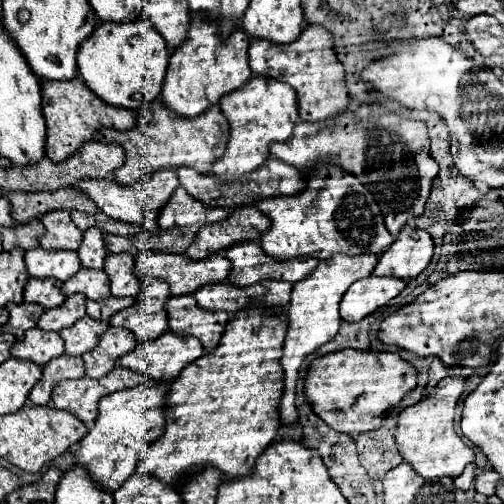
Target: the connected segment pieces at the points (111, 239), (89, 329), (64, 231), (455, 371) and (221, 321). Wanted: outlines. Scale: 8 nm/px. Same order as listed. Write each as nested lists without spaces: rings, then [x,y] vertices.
[[[103,234],[103,240],[105,240],[105,248],[107,248],[109,252],[131,252],[133,256],[138,253],[137,249],[135,249],[135,244],[133,244],[131,238],[127,238],[127,236]]]
[[[83,316],[81,320],[77,320],[77,324],[63,328],[59,334],[65,340],[65,354],[81,356],[93,350],[93,346],[99,344],[99,338],[107,328],[109,328],[109,322],[95,320],[89,316]]]
[[[53,210],[39,218],[45,226],[45,234],[39,244],[45,250],[77,250],[83,232],[73,224],[69,210]]]
[[[433,360],[429,368],[429,384],[437,384],[447,376],[463,376],[463,368],[445,368],[441,360]]]
[[[171,296],[165,304],[165,310],[171,330],[175,334],[191,334],[199,338],[207,352],[217,348],[225,324],[229,322],[227,312],[203,310],[197,306],[193,296]]]

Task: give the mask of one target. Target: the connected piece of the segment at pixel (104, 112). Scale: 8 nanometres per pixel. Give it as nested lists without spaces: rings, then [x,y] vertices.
[[[81,78],[73,80],[43,80],[41,82],[41,94],[43,94],[43,116],[47,124],[47,140],[45,140],[45,156],[53,162],[61,162],[67,156],[71,156],[77,148],[81,148],[83,142],[91,140],[93,134],[101,126],[117,128],[117,130],[129,130],[137,124],[137,112],[129,108],[113,108],[111,104],[101,102],[101,98],[85,86]]]

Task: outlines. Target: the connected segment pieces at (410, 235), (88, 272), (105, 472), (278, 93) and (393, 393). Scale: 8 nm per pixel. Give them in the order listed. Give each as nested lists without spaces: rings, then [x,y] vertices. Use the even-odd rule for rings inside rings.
[[[405,224],[397,240],[391,244],[391,248],[383,252],[373,274],[411,280],[427,268],[431,256],[433,256],[431,234],[427,230]]]
[[[81,268],[73,278],[63,282],[61,290],[63,290],[63,294],[81,292],[91,300],[99,300],[99,298],[109,296],[109,278],[103,270]]]
[[[143,382],[135,388],[113,392],[99,400],[99,416],[95,426],[79,442],[75,462],[83,464],[91,478],[105,490],[115,492],[135,470],[149,444],[161,438],[165,428],[165,396],[169,386],[165,382]]]
[[[251,76],[245,86],[221,96],[219,102],[225,118],[229,120],[231,132],[229,142],[225,148],[225,154],[213,164],[211,172],[217,178],[231,180],[243,174],[249,174],[257,170],[269,156],[269,142],[271,140],[287,140],[295,128],[295,124],[301,122],[299,108],[297,108],[297,96],[289,84],[273,80],[269,76]]]
[[[339,350],[311,362],[305,376],[305,396],[313,412],[333,430],[357,436],[379,428],[393,406],[417,384],[415,368],[389,352]]]

